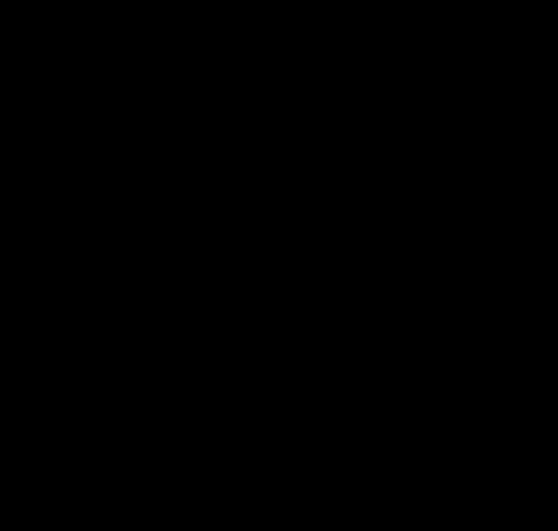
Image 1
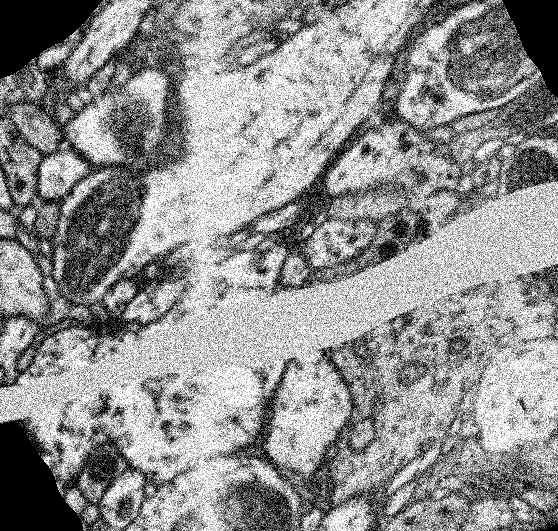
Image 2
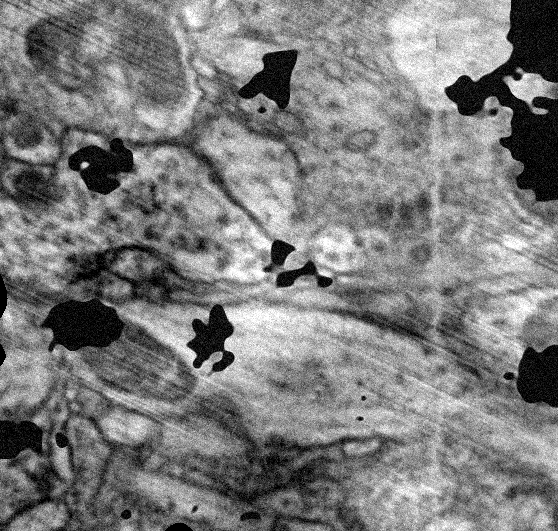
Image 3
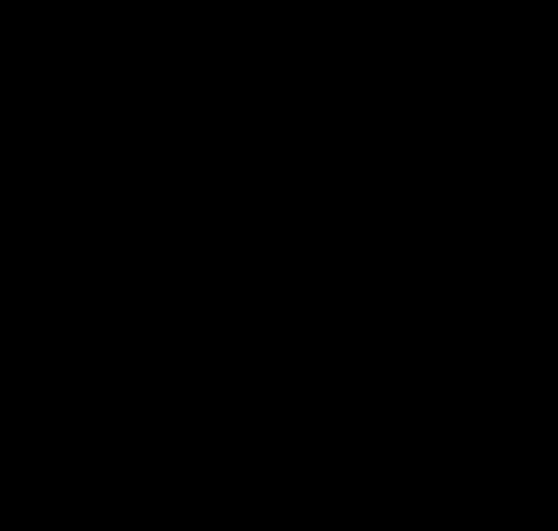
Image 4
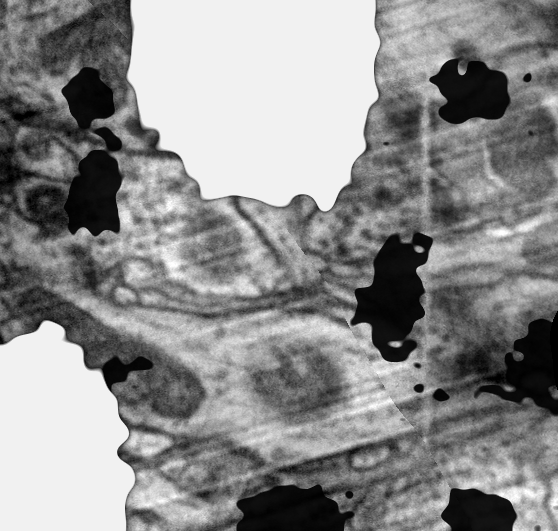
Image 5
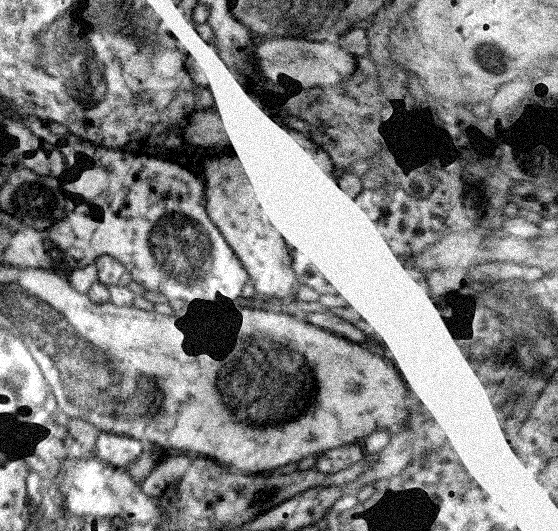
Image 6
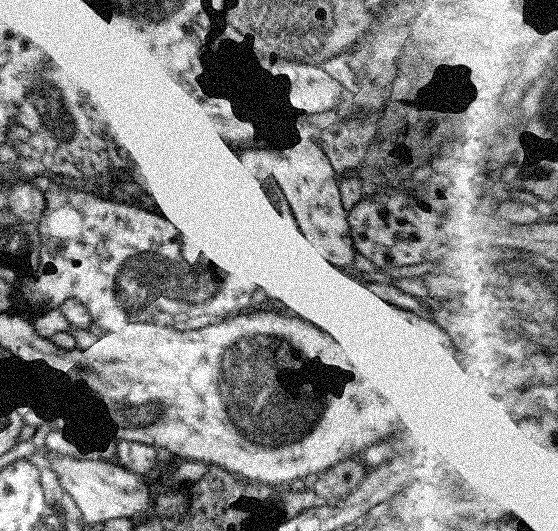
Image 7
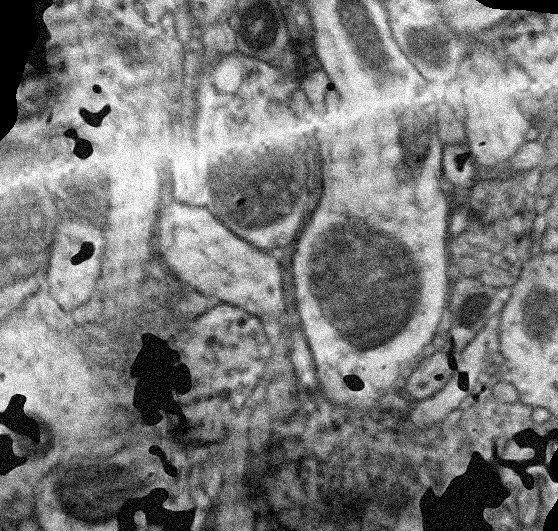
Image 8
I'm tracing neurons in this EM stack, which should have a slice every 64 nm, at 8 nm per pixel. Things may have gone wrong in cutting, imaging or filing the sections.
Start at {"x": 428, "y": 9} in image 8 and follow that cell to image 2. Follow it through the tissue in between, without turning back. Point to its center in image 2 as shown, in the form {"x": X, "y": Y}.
{"x": 18, "y": 332}

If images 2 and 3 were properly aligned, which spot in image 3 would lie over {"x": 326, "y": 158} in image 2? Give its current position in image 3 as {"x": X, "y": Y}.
{"x": 374, "y": 328}

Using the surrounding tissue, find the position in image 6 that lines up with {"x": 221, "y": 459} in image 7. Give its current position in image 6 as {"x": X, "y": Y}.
{"x": 210, "y": 450}

